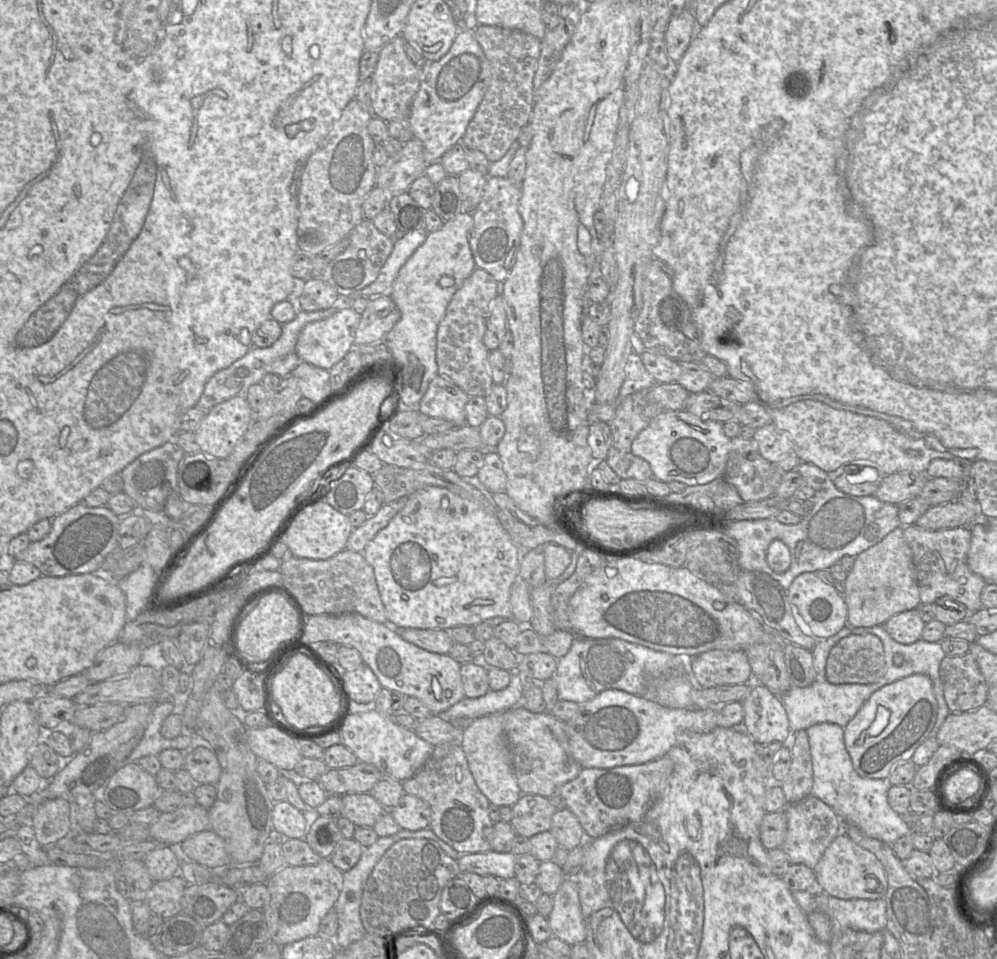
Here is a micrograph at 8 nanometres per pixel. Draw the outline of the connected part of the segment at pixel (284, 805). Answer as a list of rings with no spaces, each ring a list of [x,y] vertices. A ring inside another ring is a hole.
[[[288,801],[274,803],[272,823],[275,830],[292,839],[304,839],[309,828],[308,816]]]

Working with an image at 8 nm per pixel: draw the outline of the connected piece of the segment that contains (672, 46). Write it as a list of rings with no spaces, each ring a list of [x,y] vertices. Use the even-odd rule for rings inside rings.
[[[684,8],[679,15],[671,17],[665,31],[665,42],[667,54],[672,61],[678,63],[681,60],[696,31],[693,9]]]

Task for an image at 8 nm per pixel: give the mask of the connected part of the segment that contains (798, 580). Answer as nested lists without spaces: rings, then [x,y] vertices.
[[[814,572],[798,575],[787,589],[787,595],[816,639],[833,636],[847,624],[848,608],[843,595],[832,585],[823,582]]]

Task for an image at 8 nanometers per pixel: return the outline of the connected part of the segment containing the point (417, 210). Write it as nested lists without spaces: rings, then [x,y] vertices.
[[[408,191],[389,196],[388,207],[399,231],[409,233],[425,230],[426,210],[410,196]]]

